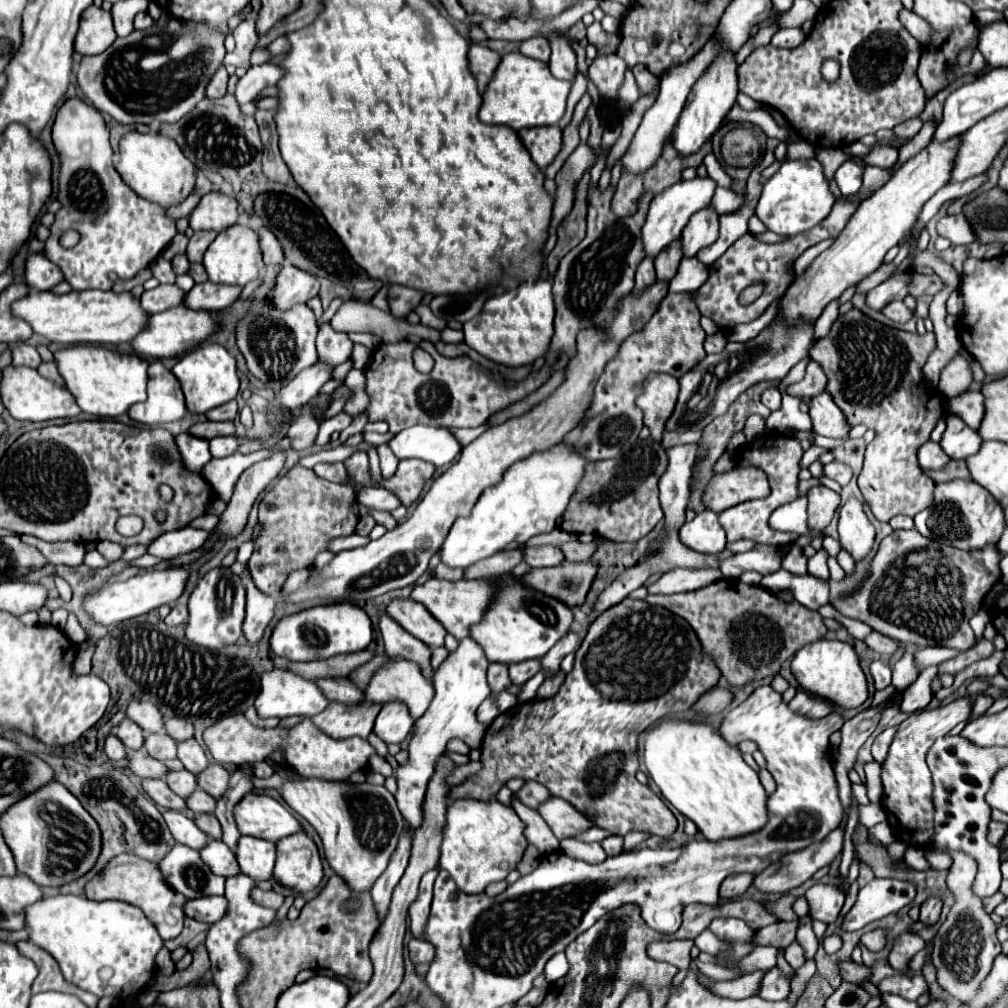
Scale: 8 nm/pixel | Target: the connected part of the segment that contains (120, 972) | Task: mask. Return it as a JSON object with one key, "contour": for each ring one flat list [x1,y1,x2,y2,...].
{"contour":[[54,895,44,897,38,903,26,907,28,939,46,949,60,965,64,979,80,989,94,993,98,999,116,997,130,1001,136,997,154,975,154,957,164,947,162,937,154,929,154,923,142,913,142,909,122,901,92,901,78,895]]}

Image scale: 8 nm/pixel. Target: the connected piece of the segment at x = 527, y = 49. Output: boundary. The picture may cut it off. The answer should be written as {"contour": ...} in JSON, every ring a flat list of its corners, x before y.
{"contour":[[530,37,530,39,522,41,520,53,530,57,530,59,544,61,544,63,550,59,550,47,548,47,548,41,544,37]]}

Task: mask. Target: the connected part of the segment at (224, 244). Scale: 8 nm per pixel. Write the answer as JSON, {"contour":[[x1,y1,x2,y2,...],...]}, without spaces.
{"contour":[[232,225,230,229,218,233,214,243,208,247,204,255,204,269,208,273,208,279,212,283,222,283,222,285,240,285,244,287,246,283,258,279,264,275,264,261,258,245,258,235,252,231,248,225]]}

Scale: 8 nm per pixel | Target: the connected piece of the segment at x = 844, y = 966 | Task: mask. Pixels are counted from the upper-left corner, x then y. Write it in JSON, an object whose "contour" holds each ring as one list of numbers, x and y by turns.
{"contour":[[840,961,838,967,840,967,842,979,846,979,850,983,858,983,860,985,862,979,868,979,870,977,870,969,866,965,858,965,854,961]]}

